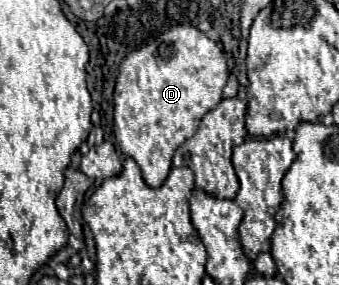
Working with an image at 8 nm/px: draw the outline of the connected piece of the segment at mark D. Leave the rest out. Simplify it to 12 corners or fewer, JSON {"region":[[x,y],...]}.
{"region":[[175,25],[123,59],[113,131],[149,187],[221,101],[221,47]]}

